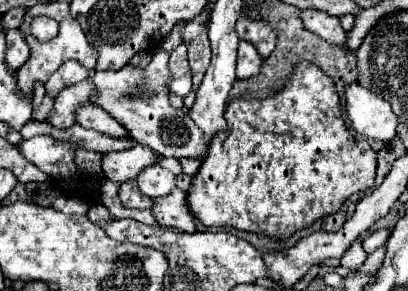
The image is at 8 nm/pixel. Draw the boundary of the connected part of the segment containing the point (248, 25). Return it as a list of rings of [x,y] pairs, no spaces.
[[[240,17],[238,23],[236,23],[236,33],[242,41],[252,43],[258,49],[260,57],[264,57],[264,59],[276,47],[276,33],[264,21],[254,21],[254,19],[248,19],[248,17]]]

